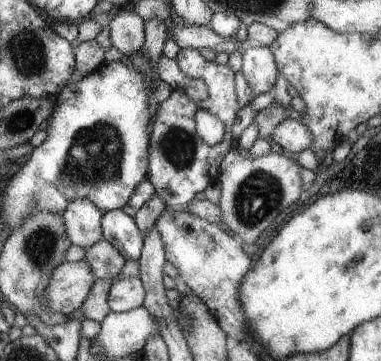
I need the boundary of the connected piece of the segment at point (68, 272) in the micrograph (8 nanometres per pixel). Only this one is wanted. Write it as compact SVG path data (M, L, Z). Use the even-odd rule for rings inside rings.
M83 260L60 264L47 285L45 297L49 299L49 305L42 311L47 309L63 315L73 313L83 305L95 281L97 277Z

